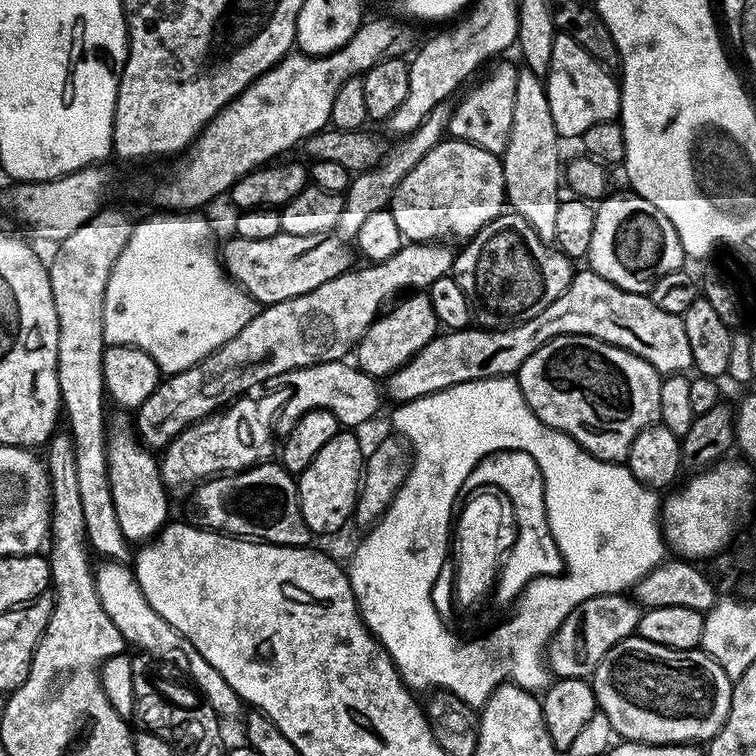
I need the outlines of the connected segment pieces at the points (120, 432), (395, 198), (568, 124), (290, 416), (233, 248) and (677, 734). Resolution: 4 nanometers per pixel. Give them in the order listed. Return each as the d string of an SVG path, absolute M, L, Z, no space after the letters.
M120 424L108 433L108 469L110 470L110 494L114 494L114 511L118 514L118 526L129 542L147 542L169 523L168 495L164 477L160 475L157 457L152 457L144 444L138 442L133 425Z
M445 138L402 178L392 196L390 211L394 214L394 222L398 222L398 230L408 242L444 242L447 236L457 236L460 242L467 241L482 230L490 221L496 220L506 208L506 197L503 180L501 157L494 152L482 150L482 146L474 146L465 140Z
M556 34L553 38L553 53L546 77L547 96L551 117L560 138L583 137L590 126L598 122L615 120L620 114L620 85L617 77L607 72L574 38Z
M338 360L294 369L285 373L282 380L292 387L292 393L284 400L284 409L278 412L278 428L284 434L294 430L302 414L310 414L310 410L315 408L330 410L330 414L334 414L334 418L338 418L341 426L348 430L359 429L359 424L374 419L380 412L381 381L366 374L352 362Z
M280 231L274 238L233 235L231 239L222 244L224 270L260 306L310 294L324 282L347 272L354 264L353 249L349 245L348 249L344 245L347 243L336 234L286 234Z
M633 634L615 644L606 654L606 658L602 658L602 662L598 662L595 672L590 677L590 683L596 695L597 709L604 712L606 718L610 718L612 731L621 741L634 744L695 744L700 746L714 739L718 730L722 730L722 726L730 714L730 698L732 697L734 680L733 677L726 674L726 670L722 670L722 666L718 666L718 662L714 662L714 658L710 658L708 653L700 648L670 650L670 646L658 646L658 642L646 642L646 638Z

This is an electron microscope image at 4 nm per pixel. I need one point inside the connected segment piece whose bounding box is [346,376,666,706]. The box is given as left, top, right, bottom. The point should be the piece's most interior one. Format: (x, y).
(591, 528)

